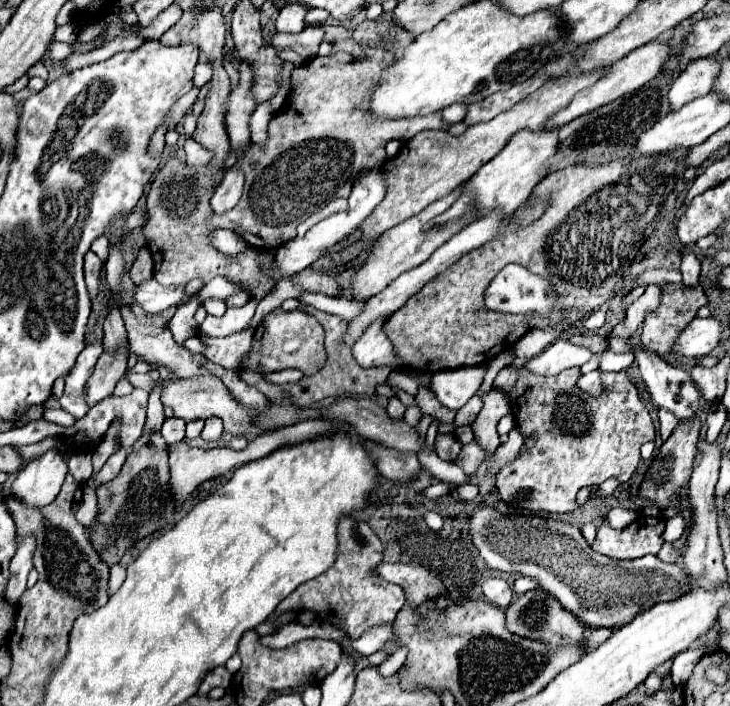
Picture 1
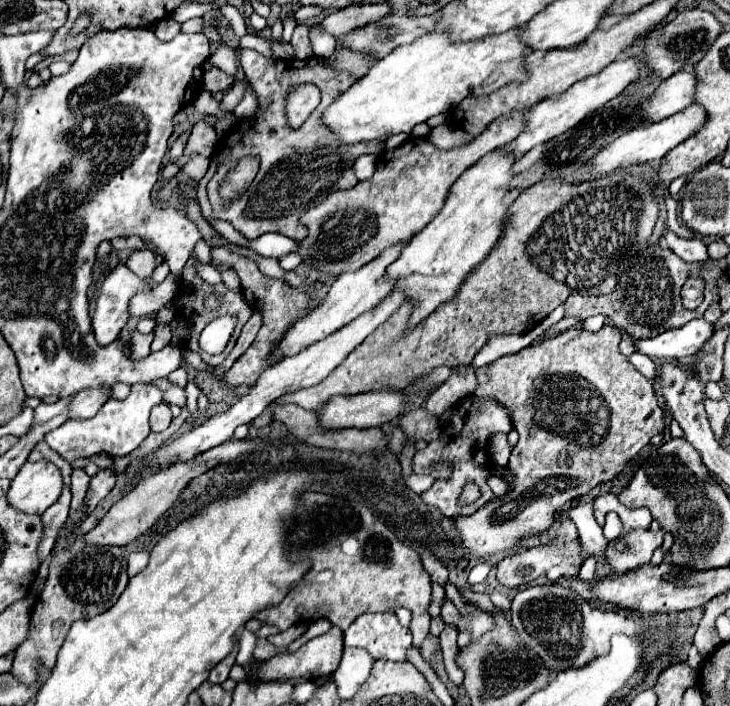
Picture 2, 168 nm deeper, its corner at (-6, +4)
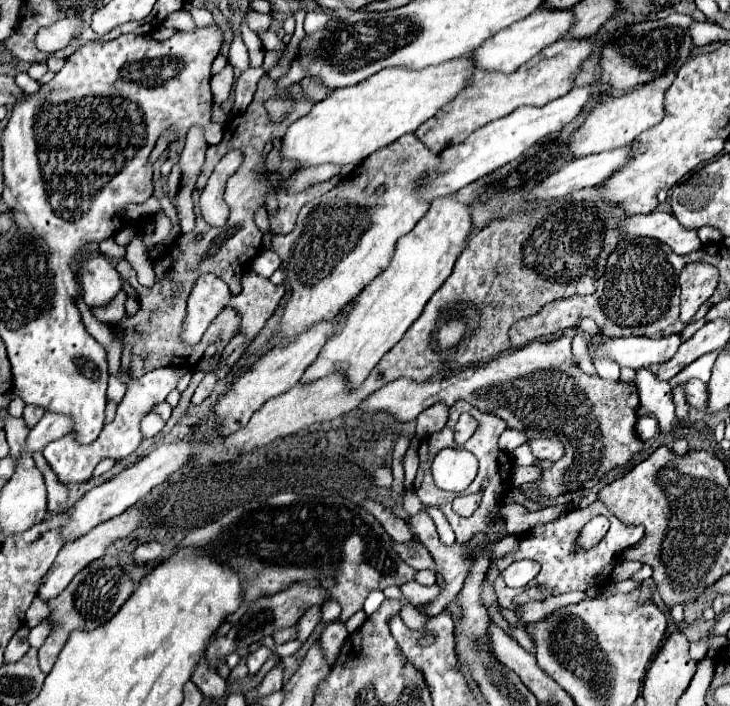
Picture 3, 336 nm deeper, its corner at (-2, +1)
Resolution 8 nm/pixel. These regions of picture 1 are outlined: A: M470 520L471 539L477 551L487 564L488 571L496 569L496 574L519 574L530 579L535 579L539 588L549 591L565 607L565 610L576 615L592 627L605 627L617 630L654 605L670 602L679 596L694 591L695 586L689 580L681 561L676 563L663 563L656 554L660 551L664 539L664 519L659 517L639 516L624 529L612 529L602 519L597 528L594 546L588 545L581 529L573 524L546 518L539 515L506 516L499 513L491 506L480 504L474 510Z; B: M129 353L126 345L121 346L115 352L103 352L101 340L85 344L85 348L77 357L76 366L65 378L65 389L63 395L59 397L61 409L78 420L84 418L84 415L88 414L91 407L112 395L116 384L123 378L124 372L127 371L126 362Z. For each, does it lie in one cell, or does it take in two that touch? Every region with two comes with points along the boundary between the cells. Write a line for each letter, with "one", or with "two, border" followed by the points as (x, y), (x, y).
A: two, border (594, 546), (594, 550), (610, 558), (631, 559), (649, 553), (655, 555)
B: two, border (103, 352), (97, 358), (94, 368), (85, 382), (84, 398), (90, 408)

